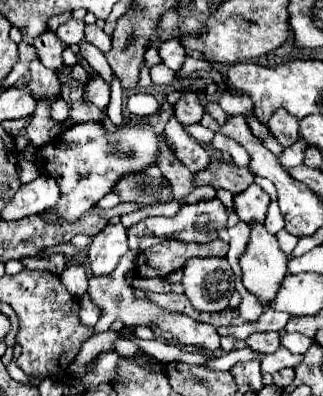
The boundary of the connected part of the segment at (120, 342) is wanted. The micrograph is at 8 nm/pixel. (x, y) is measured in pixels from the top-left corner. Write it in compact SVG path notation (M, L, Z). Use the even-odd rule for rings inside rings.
M119 337L119 339L115 341L115 347L113 347L113 351L115 351L115 353L119 353L119 355L133 357L133 355L139 351L139 347L137 347L137 343L133 343L133 341L129 341L129 339L123 339L123 337Z

